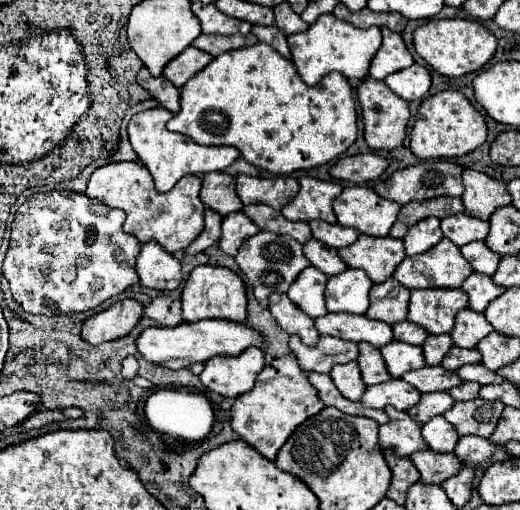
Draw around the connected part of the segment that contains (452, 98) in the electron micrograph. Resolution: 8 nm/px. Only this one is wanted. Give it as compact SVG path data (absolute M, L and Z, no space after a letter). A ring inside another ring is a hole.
M440 91L422 101L410 137L410 149L418 159L458 157L486 141L486 121L460 91Z

